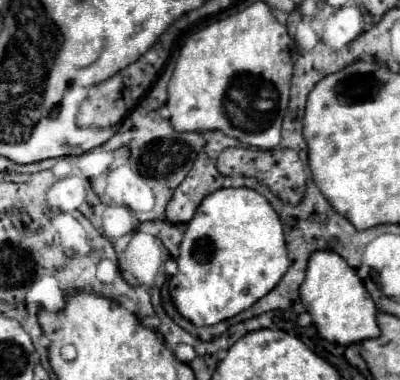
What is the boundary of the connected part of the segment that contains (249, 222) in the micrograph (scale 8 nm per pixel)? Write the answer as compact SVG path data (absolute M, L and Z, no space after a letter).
M253 189L215 191L201 201L195 217L187 223L177 265L179 275L171 277L169 293L179 313L195 325L229 319L265 297L289 269L279 215Z

